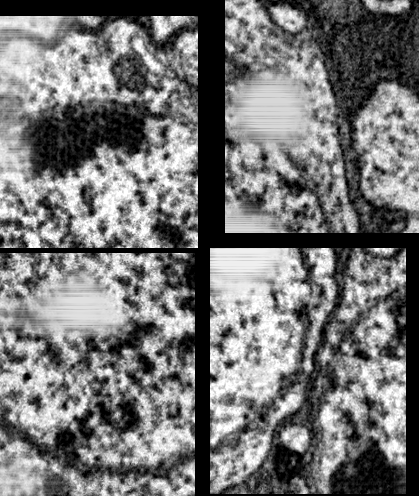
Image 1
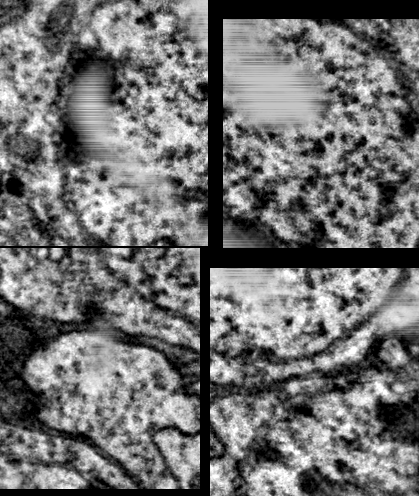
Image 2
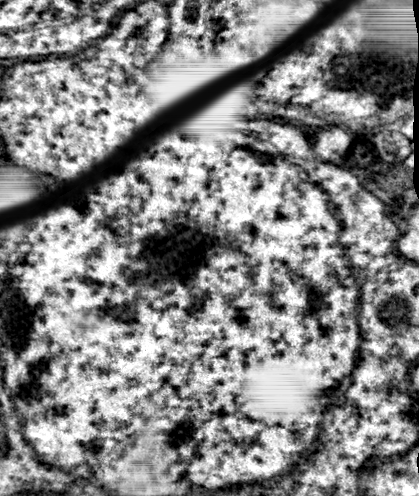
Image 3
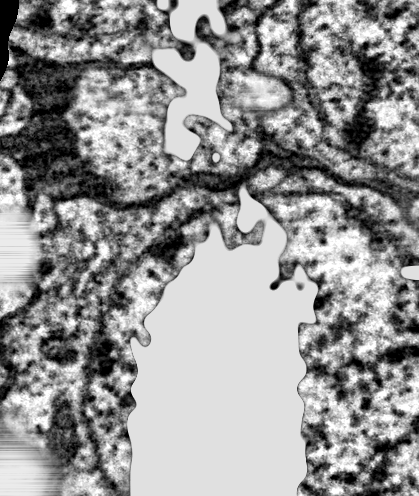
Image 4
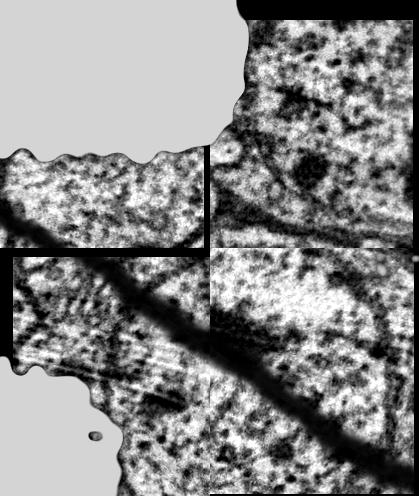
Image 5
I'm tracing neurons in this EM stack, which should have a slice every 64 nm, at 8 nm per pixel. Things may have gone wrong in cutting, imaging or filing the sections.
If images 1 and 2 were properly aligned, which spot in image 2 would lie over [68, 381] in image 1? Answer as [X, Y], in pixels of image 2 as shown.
[356, 125]

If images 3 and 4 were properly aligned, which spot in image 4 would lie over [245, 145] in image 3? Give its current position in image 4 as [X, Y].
[346, 210]

